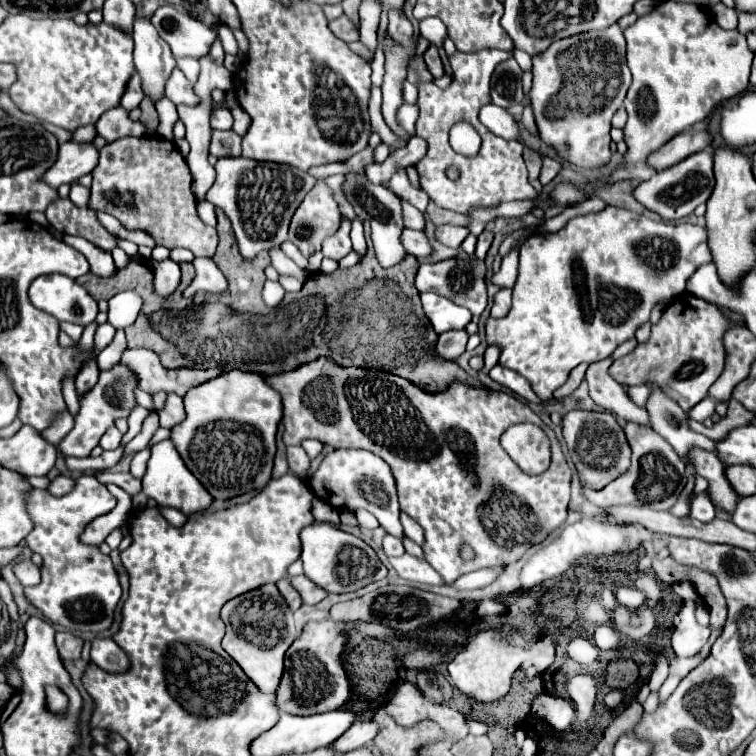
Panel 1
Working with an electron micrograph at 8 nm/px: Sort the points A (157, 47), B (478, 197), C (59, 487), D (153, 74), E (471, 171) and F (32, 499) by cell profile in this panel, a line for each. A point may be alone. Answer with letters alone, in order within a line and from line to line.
A D
B E
C
F

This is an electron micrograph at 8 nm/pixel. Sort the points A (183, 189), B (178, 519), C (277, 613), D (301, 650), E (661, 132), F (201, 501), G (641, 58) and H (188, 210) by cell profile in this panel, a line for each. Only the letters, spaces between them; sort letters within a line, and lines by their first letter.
A H
B
C
D
E G
F

